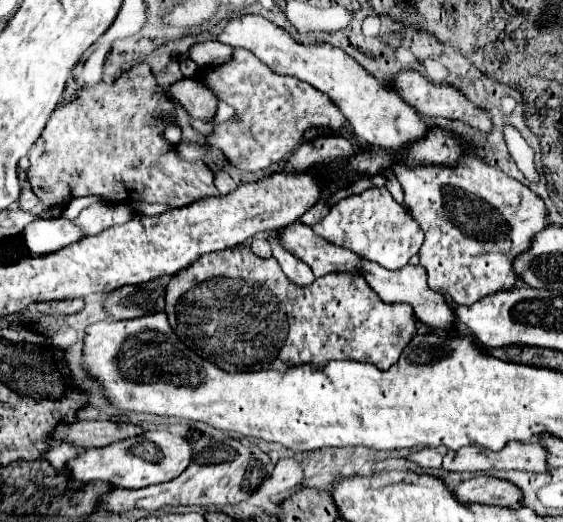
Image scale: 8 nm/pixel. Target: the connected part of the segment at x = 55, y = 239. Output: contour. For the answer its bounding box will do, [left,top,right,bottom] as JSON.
[22,219,84,257]

